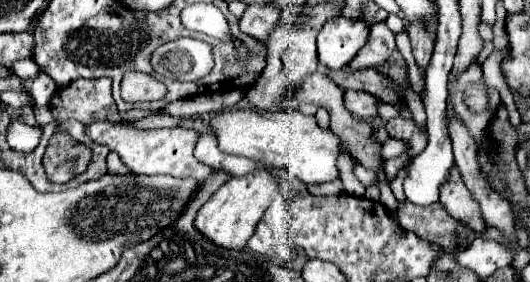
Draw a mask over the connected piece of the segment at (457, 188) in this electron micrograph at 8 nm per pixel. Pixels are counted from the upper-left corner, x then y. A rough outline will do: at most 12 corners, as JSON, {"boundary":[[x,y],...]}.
{"boundary":[[453,168],[441,188],[445,210],[485,230],[477,202],[465,188],[459,170]]}

